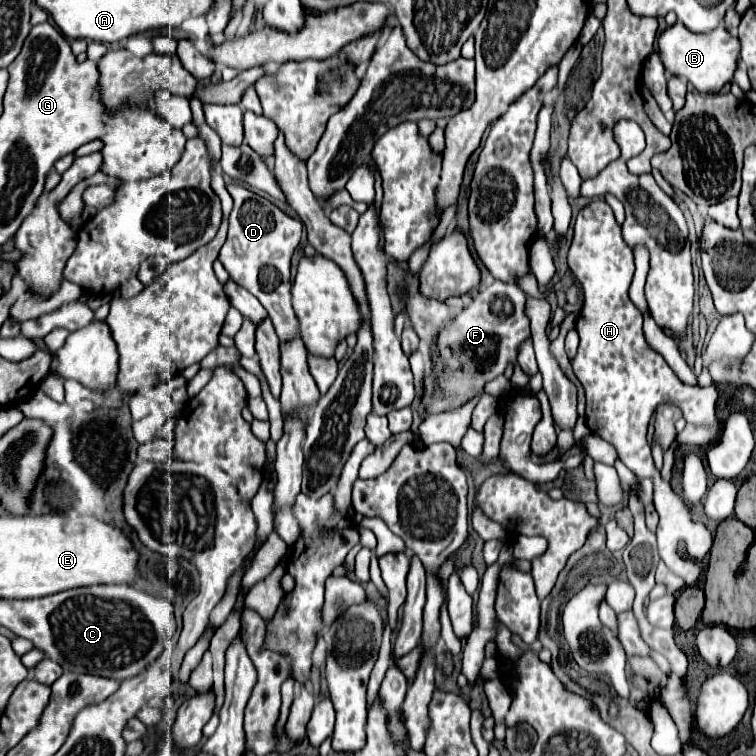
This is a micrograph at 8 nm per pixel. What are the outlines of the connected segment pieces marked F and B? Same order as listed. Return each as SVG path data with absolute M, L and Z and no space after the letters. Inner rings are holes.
M495 281L471 297L471 303L441 327L431 369L423 381L421 407L433 407L433 413L457 409L477 397L487 381L501 375L507 363L517 363L517 347L531 335L525 299L527 295L515 283Z
M677 21L673 27L667 27L659 35L657 51L667 73L687 79L701 93L719 93L719 89L729 83L735 73L739 59L739 41L737 37L731 37L723 25L709 33L691 33L683 23Z

